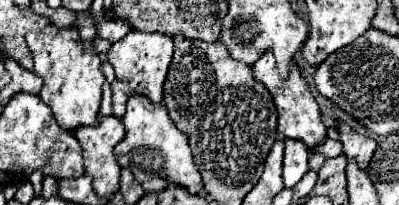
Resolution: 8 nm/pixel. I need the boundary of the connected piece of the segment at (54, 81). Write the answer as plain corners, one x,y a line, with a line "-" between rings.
47,25
37,33
27,33
25,41
31,49
35,67
33,71
43,79
43,89
39,97
45,105
51,107
55,121
67,131
79,125
97,123
97,113
101,105
101,85
105,83
105,75
101,71
99,53
93,47
93,41
83,41
79,37
77,27
55,27

